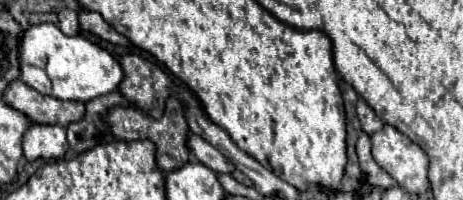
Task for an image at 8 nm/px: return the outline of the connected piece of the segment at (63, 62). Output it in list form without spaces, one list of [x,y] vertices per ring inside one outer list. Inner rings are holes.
[[[36,24],[20,32],[18,42],[20,76],[24,84],[38,90],[40,94],[54,96],[58,100],[90,102],[98,96],[110,94],[122,82],[122,68],[114,56],[100,46],[88,42],[82,36],[64,36],[56,24]]]

